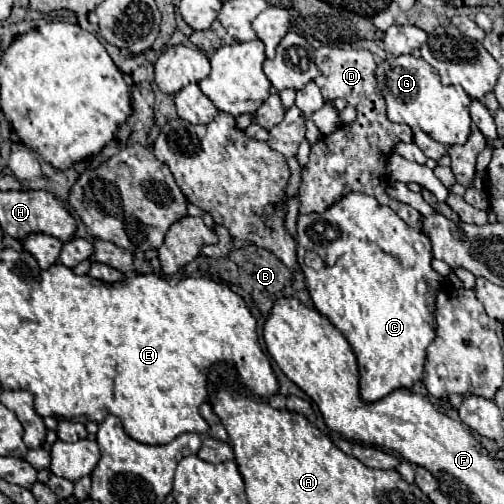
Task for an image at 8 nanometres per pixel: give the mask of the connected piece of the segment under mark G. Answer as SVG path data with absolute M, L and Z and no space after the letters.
M411 54L389 56L377 66L377 82L387 102L387 118L391 122L407 124L413 130L423 130L433 140L447 146L467 142L471 132L471 98L465 94L465 90L461 90L461 86L443 86L437 70L423 58L415 58Z

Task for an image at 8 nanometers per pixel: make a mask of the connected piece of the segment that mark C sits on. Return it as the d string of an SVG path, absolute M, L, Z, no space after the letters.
M361 192L345 194L325 214L299 216L297 264L305 274L315 308L331 320L353 348L361 376L361 398L365 402L381 400L397 388L411 388L423 378L425 348L435 338L435 294L443 282L431 268L431 260L431 242L423 232L407 226L389 206L381 206L373 196Z

